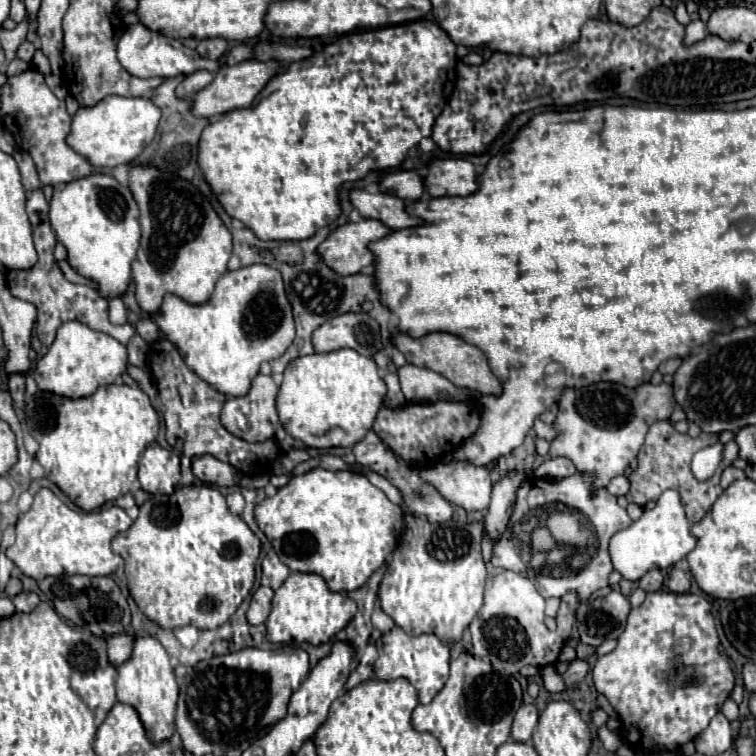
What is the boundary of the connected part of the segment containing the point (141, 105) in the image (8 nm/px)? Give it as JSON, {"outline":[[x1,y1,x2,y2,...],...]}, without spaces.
{"outline":[[107,95,95,107,81,107,71,125,71,147,81,155,87,155,95,167,127,165,141,155,157,133,161,109,149,97,119,97]]}

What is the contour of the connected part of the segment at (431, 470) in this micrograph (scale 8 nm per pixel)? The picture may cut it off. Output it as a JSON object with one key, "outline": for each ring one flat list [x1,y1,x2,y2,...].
{"outline":[[439,463,423,469,419,477,433,485,449,503,459,505,465,511,483,511,489,507,493,483,485,467,469,463]]}

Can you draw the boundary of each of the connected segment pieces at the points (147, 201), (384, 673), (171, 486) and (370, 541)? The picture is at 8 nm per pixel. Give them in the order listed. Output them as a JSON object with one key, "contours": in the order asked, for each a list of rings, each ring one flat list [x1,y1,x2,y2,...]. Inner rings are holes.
{"contours":[[[131,165,129,189,137,205,151,213,151,225,141,225,141,247,137,259,131,263,139,307,147,313,159,311,167,291,189,303,205,303,219,275,227,271,231,257,229,229,209,199,191,181,161,171,155,165]],[[393,627,389,633,377,639,379,657,375,661,375,675,379,679,399,679,405,677,417,689,419,703,431,703,431,699,443,689,449,675,449,645,443,643,433,633,423,633,419,637,407,635,401,627]],[[153,443,147,447,139,461,139,483,147,493,171,495,181,479,179,455]],[[311,469,303,475,293,475,275,497,267,497,255,507,255,519,259,529,271,541,275,553,291,571,321,575,331,591,359,589,373,571,377,571,387,553,397,547,397,537,403,527,403,513,393,505,387,495,377,489,363,473,355,471,327,471]]]}

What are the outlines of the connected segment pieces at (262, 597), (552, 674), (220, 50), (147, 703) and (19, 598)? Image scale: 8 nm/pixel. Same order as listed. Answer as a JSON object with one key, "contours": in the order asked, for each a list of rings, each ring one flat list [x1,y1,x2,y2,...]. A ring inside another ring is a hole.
{"contours":[[[259,587,253,597,251,597,251,605,247,611,247,621,251,625,261,625,267,621,269,613,271,613,271,597,273,597,273,589,271,587]],[[547,665,541,669,541,675,543,675,543,687,549,691,549,693,561,693,561,691,567,691,567,683,563,679,563,673,557,671,557,665]],[[201,39,197,49,199,55,205,53,205,59,219,59,227,51,227,41,225,39]],[[135,637,133,653,121,667,117,667,117,673,117,699,137,709,151,739,169,739,175,727,175,705,179,687,163,645,155,637]],[[19,593,19,595,15,595,11,601,13,601,13,605,15,605,15,611,27,613,27,611,33,611,33,609,37,607,39,597,37,597,35,593]]]}

